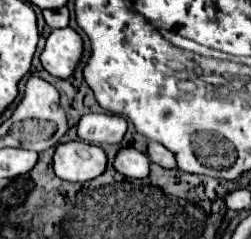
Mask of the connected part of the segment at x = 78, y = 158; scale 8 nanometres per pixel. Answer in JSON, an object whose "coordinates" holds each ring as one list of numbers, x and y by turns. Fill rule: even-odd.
{"coordinates":[[67,142,55,148,55,174,69,182,87,182,105,170,107,158,99,146,87,142]]}

